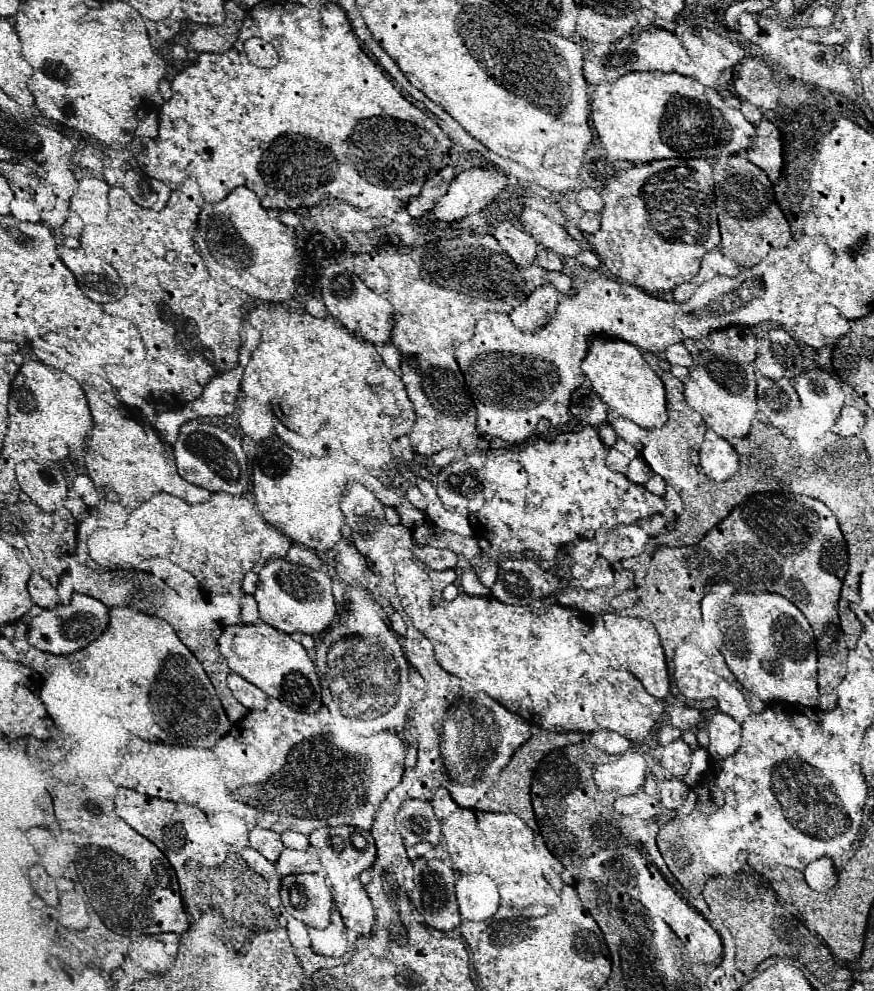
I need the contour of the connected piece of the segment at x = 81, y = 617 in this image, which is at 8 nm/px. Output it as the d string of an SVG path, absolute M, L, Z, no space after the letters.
M74 592L72 602L66 604L64 608L46 608L42 610L34 620L32 620L32 628L26 634L26 640L44 650L44 652L52 652L52 654L70 654L82 646L88 646L96 636L102 634L102 630L106 628L106 620L108 620L108 606L104 602L100 602L94 596L82 594L82 592Z

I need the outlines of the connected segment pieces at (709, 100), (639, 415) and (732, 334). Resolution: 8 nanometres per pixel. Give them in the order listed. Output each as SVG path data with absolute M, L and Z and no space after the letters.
M630 72L614 82L590 86L590 98L594 128L614 160L730 156L744 152L754 138L754 126L740 110L728 108L718 90L674 72Z
M596 338L590 344L590 352L582 362L582 370L590 378L600 398L620 416L630 418L630 422L646 430L662 428L666 424L668 416L666 416L664 386L660 378L654 374L654 370L642 358L642 352L638 346L622 342L622 340L602 342L602 338Z
M726 326L726 330L712 330L706 338L700 338L700 350L694 364L688 370L684 384L684 400L690 408L702 414L708 428L718 436L742 438L754 424L756 406L756 334L750 326Z

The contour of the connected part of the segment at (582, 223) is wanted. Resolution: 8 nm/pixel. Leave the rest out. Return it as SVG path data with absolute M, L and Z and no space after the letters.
M584 212L584 216L580 220L576 220L576 226L584 232L584 234L594 234L600 228L600 214L598 212Z

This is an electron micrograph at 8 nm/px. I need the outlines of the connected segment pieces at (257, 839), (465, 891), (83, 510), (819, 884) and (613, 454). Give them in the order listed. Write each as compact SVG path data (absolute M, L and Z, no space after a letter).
M254 828L250 832L250 846L258 850L262 856L266 856L270 862L276 862L284 850L280 834L274 830L264 830L264 828Z
M466 874L456 882L456 898L460 914L466 920L486 920L500 906L496 882L486 874Z
M70 496L70 498L66 500L66 508L74 514L74 518L76 518L78 522L82 522L82 520L88 516L88 506L86 506L84 500L78 498L78 496Z
M818 858L818 860L814 860L814 862L804 870L804 876L806 876L806 882L808 882L814 890L826 892L826 890L832 888L834 878L836 878L836 872L834 872L834 866L832 866L832 860L830 860L830 858Z
M610 448L606 462L608 462L608 466L610 466L612 470L616 470L616 472L626 472L626 466L628 466L628 462L630 462L630 460L628 460L624 454L620 454L618 450Z

